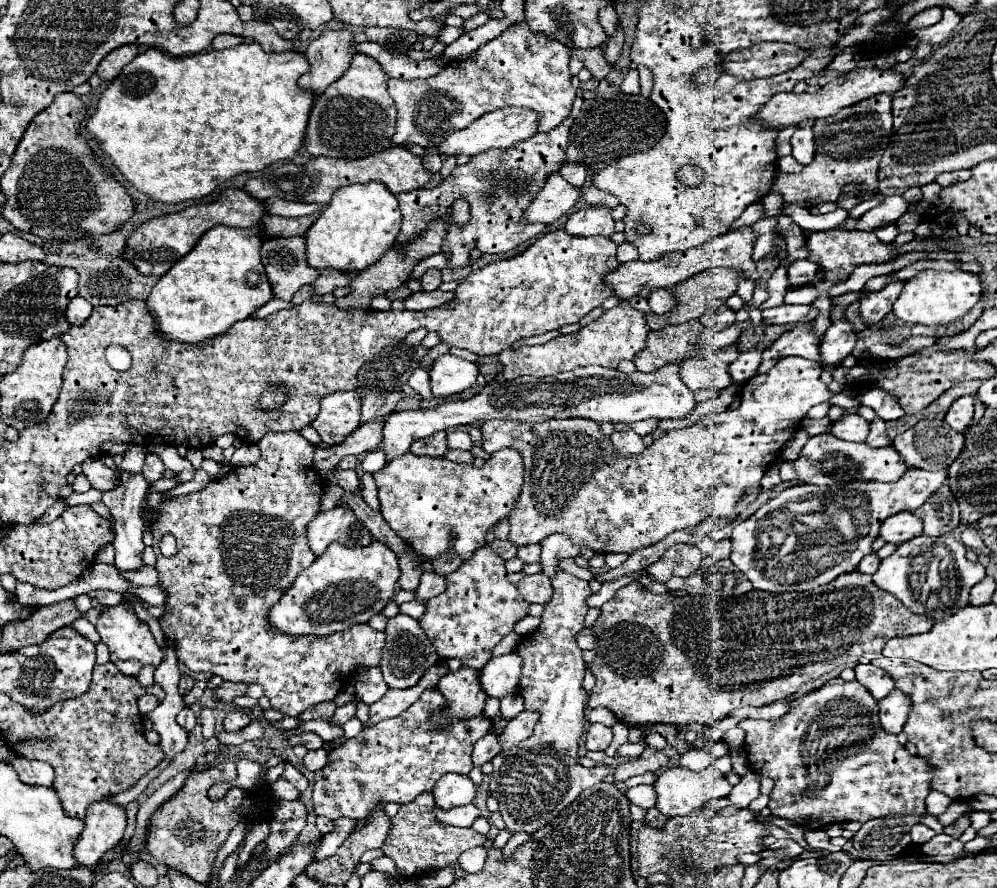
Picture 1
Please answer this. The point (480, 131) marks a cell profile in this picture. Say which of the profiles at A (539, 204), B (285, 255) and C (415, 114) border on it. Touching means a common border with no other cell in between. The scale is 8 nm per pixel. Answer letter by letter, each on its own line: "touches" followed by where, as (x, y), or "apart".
A: apart
B: apart
C: touches (490, 112)

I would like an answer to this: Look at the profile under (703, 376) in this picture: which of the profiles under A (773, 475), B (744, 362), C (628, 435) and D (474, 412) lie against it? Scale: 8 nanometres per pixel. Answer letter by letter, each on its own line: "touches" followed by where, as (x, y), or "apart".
A: apart
B: touches (728, 373)
C: apart
D: touches (682, 380)

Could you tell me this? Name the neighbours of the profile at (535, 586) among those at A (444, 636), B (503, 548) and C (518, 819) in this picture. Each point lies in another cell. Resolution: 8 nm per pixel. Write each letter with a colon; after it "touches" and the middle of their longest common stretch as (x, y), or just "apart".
A: touches (519, 591)
B: apart
C: touches (552, 591)

